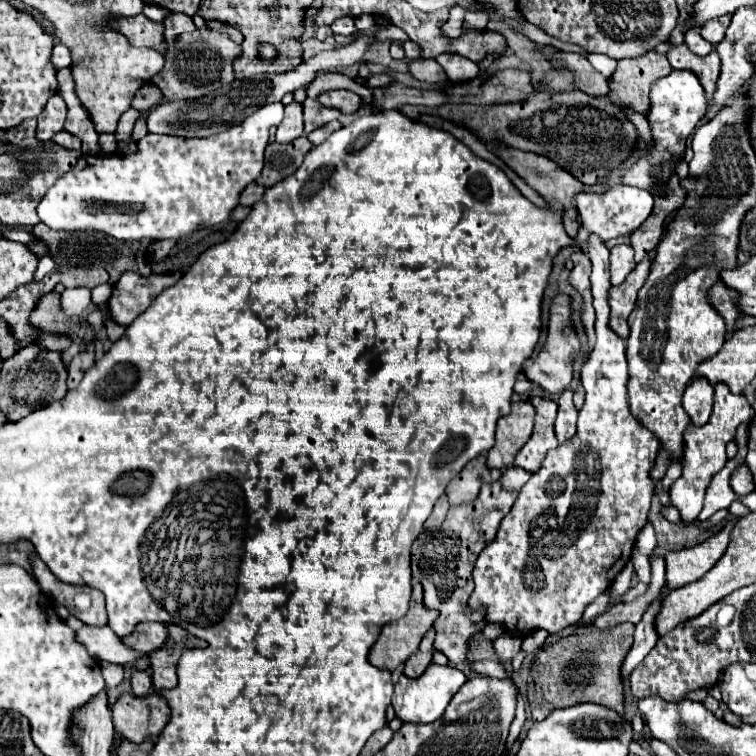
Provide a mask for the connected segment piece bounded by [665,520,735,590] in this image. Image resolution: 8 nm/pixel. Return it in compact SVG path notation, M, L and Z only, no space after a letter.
M735 520L727 522L723 530L719 530L709 540L693 548L685 548L679 552L667 552L665 554L667 588L675 590L675 588L681 588L705 576L717 564L717 560L725 554L733 526L735 526Z

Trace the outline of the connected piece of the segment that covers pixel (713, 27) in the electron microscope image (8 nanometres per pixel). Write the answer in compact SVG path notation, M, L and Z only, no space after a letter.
M727 14L727 16L715 18L715 20L711 20L711 22L705 22L699 32L701 32L701 36L703 36L707 42L711 42L713 46L717 46L717 44L725 38L725 30L727 30L729 24L731 24L731 16Z

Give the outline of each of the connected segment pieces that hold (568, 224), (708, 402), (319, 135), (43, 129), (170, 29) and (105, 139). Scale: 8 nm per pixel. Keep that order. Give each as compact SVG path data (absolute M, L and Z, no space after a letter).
M569 206L565 212L563 212L563 226L565 226L565 232L575 238L577 236L577 230L579 230L579 224L577 224L577 212L573 206Z
M695 378L685 394L683 394L683 408L691 418L691 424L703 426L707 424L711 410L713 410L713 388L705 378Z
M333 120L333 122L329 122L329 124L325 124L325 126L321 126L321 128L317 128L317 130L313 130L311 134L307 134L307 138L317 146L317 144L321 144L321 142L325 142L335 130L339 130L341 128L341 124L337 122L337 120Z
M59 94L51 96L45 110L37 118L37 138L41 142L51 140L59 130L63 130L63 122L67 116L67 106Z
M175 12L167 14L167 18L163 20L163 26L165 26L165 42L167 44L173 44L175 38L181 32L195 30L195 24L193 24L193 20L187 14L175 14Z
M101 134L101 138L99 138L99 146L101 146L101 150L103 150L105 154L113 154L113 152L117 152L117 140L115 140L113 134Z

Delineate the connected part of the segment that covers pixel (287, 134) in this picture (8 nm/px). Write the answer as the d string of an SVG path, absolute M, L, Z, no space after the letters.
M297 102L285 106L285 118L277 128L277 142L287 144L295 138L303 136L303 108Z

